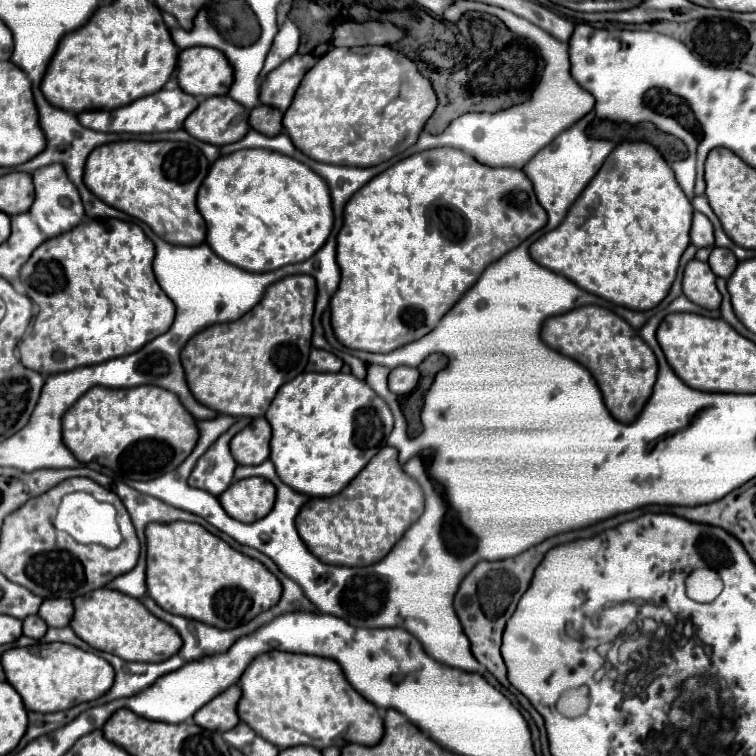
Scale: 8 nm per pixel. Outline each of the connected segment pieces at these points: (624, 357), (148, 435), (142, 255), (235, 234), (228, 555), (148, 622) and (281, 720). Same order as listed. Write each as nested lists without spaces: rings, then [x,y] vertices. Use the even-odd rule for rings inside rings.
[[[580,306],[544,322],[542,340],[556,352],[580,362],[598,382],[610,414],[628,424],[644,408],[658,376],[658,362],[638,332],[612,310],[602,306]]]
[[[94,386],[64,414],[62,438],[68,450],[84,464],[98,462],[106,468],[118,470],[118,474],[128,480],[152,480],[156,476],[176,470],[190,456],[190,452],[198,442],[198,428],[194,416],[188,414],[178,396],[160,386],[134,386],[134,388]]]
[[[116,218],[86,220],[72,228],[72,232],[64,232],[64,236],[40,244],[20,272],[20,282],[24,284],[28,298],[40,306],[32,332],[22,338],[18,348],[22,364],[50,376],[132,354],[146,342],[168,332],[174,322],[174,304],[156,282],[152,260],[154,244],[146,238],[142,228]]]
[[[238,150],[218,158],[198,192],[198,208],[206,220],[208,246],[226,262],[248,272],[270,272],[286,264],[298,264],[316,254],[328,240],[334,226],[332,198],[324,178],[306,164],[268,150]]]
[[[192,522],[150,524],[146,528],[148,596],[170,614],[230,630],[270,610],[282,596],[280,580],[258,560],[244,556],[204,526]]]
[[[98,588],[88,596],[78,596],[74,604],[76,616],[70,628],[96,650],[116,654],[128,662],[164,662],[182,648],[182,638],[176,628],[150,614],[138,598],[118,590]]]
[[[278,650],[268,652],[258,656],[246,668],[240,678],[240,688],[240,720],[280,750],[300,744],[314,746],[318,750],[346,744],[376,746],[382,740],[382,712],[374,704],[368,704],[348,684],[340,666],[330,658]]]

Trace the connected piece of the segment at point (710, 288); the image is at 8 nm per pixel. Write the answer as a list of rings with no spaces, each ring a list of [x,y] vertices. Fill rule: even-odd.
[[[690,260],[686,270],[684,270],[684,280],[682,280],[684,296],[692,300],[694,304],[706,308],[706,310],[716,310],[720,306],[720,292],[716,288],[716,276],[712,274],[710,266],[700,260]]]

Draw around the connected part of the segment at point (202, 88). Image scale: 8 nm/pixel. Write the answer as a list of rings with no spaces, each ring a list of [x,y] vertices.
[[[194,46],[180,52],[178,58],[180,88],[192,96],[224,96],[234,82],[234,68],[216,48]]]

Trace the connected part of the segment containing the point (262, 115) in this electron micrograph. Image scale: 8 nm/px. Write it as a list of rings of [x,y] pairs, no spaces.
[[[258,104],[252,112],[250,112],[250,126],[266,136],[276,136],[282,132],[282,112],[278,108],[266,106],[266,104]]]

